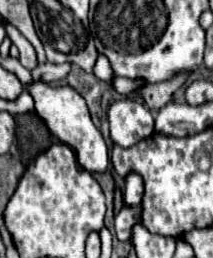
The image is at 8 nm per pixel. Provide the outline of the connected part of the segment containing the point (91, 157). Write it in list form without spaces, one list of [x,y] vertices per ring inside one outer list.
[[[40,81],[30,83],[28,91],[34,97],[36,113],[44,119],[44,123],[48,125],[48,129],[52,131],[54,137],[58,137],[62,143],[66,143],[68,147],[74,149],[78,163],[84,169],[88,169],[90,173],[106,173],[108,163],[110,163],[108,147],[106,147],[106,141],[104,141],[102,133],[94,127],[84,99],[74,89],[64,89],[64,87],[54,89],[54,87],[50,87],[46,83],[40,83]]]

